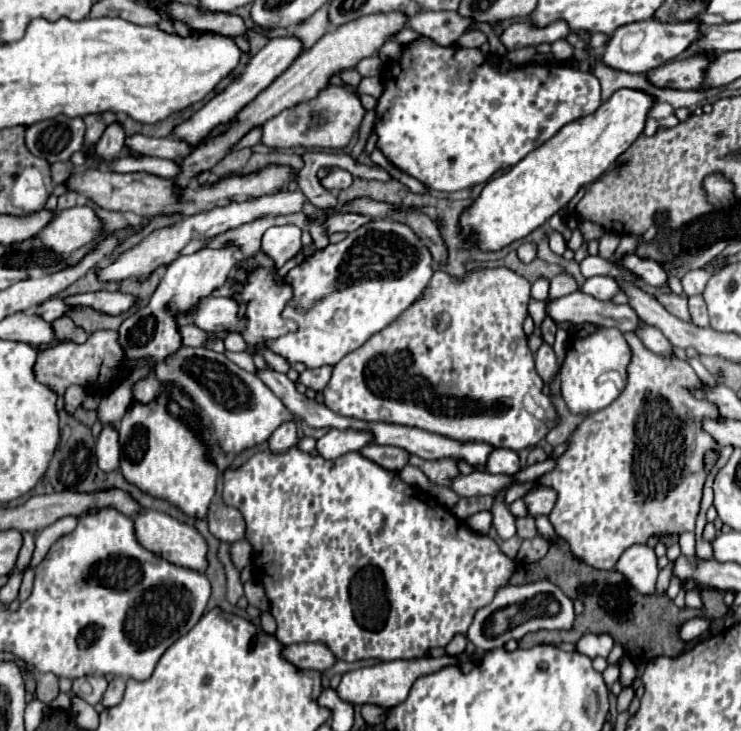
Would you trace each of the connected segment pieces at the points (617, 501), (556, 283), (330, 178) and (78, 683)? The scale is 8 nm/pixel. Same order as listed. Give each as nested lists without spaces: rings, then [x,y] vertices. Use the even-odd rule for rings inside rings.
[[[626,333],[624,337],[632,351],[624,391],[616,397],[616,401],[612,401],[610,407],[584,419],[584,423],[570,437],[570,449],[558,457],[558,467],[540,477],[546,479],[548,487],[558,491],[556,507],[548,515],[554,531],[570,543],[570,549],[578,559],[596,569],[614,569],[616,561],[628,547],[646,543],[652,535],[662,537],[670,533],[680,535],[684,531],[694,531],[702,487],[706,481],[702,455],[708,449],[718,449],[718,443],[700,427],[702,419],[718,417],[718,411],[712,403],[698,401],[690,393],[692,387],[700,385],[700,379],[688,361],[654,355],[644,347],[636,333]]]
[[[560,273],[550,281],[550,295],[548,297],[550,297],[550,301],[554,301],[554,299],[560,299],[562,295],[568,295],[576,289],[578,289],[578,285],[576,285],[574,277],[568,273]]]
[[[328,167],[330,173],[320,181],[322,187],[326,191],[332,191],[332,193],[340,193],[340,191],[346,191],[350,185],[352,185],[352,175],[340,167]]]
[[[102,675],[80,677],[72,685],[72,693],[76,693],[78,697],[82,697],[84,701],[88,701],[90,705],[96,705],[102,699],[102,695],[104,695],[106,685],[108,685],[108,681]]]

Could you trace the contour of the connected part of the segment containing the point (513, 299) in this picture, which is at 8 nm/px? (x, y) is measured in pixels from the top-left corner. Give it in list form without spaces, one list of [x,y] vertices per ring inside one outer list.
[[[496,267],[496,269],[472,269],[464,273],[462,277],[450,275],[446,271],[434,271],[432,281],[424,289],[424,293],[386,329],[374,333],[362,347],[356,351],[348,353],[344,359],[340,359],[334,369],[328,385],[324,387],[324,405],[332,409],[338,415],[344,417],[354,417],[362,421],[384,421],[384,423],[398,423],[398,425],[410,425],[410,427],[420,427],[430,433],[440,433],[450,439],[460,439],[460,441],[486,441],[494,447],[506,447],[512,451],[520,451],[524,447],[534,447],[538,441],[542,441],[552,427],[560,423],[560,415],[548,395],[542,393],[542,379],[536,373],[534,367],[534,355],[528,347],[526,333],[522,329],[524,319],[528,317],[528,301],[530,301],[530,283],[522,275],[506,269],[506,267]]]

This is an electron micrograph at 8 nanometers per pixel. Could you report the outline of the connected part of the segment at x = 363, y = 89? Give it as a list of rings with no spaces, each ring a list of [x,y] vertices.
[[[380,76],[363,77],[357,89],[360,94],[368,94],[377,99],[382,94],[384,82]]]

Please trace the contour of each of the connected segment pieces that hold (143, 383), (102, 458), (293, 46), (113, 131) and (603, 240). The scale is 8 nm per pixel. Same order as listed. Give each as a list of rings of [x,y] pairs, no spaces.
[[[150,375],[150,377],[146,377],[146,379],[140,379],[140,381],[134,385],[134,399],[136,399],[136,401],[142,401],[142,403],[148,403],[148,401],[152,401],[160,391],[162,391],[160,381],[158,381],[154,375]]]
[[[106,425],[102,429],[98,443],[96,443],[96,457],[98,457],[98,467],[102,471],[118,469],[120,443],[118,443],[118,431],[114,425]]]
[[[294,35],[270,39],[270,41],[266,43],[266,47],[260,49],[260,51],[250,59],[250,63],[246,65],[246,69],[244,69],[244,73],[240,75],[238,81],[230,83],[220,95],[216,95],[214,99],[210,99],[200,111],[194,113],[192,119],[180,123],[180,125],[174,129],[172,135],[178,137],[178,139],[188,141],[188,143],[192,143],[192,145],[198,143],[204,135],[208,135],[208,131],[210,131],[212,127],[216,127],[218,123],[228,123],[242,107],[246,107],[246,105],[248,105],[250,101],[254,101],[264,89],[268,89],[270,83],[272,83],[276,77],[280,77],[302,53],[304,53],[304,43],[302,43],[298,37],[294,37]]]
[[[114,121],[106,127],[100,141],[96,143],[96,155],[102,157],[102,159],[114,159],[122,153],[124,141],[126,141],[126,133],[124,133],[122,123]]]
[[[604,233],[602,237],[600,237],[600,257],[610,257],[614,251],[616,251],[616,247],[618,247],[618,243],[620,243],[620,235],[618,233]]]

